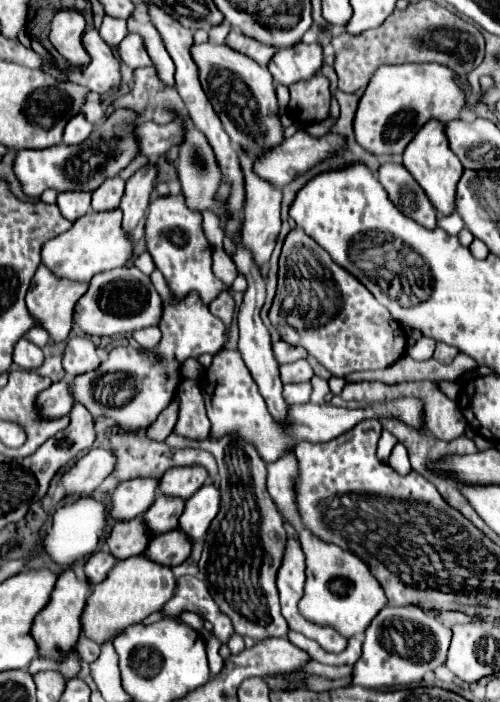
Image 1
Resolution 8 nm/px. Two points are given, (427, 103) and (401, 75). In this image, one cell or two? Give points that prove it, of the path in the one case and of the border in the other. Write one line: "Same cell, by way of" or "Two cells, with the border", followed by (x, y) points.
Same cell, by way of (412, 91)

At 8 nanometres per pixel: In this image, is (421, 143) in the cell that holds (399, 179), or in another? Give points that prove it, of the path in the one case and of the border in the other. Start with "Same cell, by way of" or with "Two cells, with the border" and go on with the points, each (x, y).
Two cells, with the border (401, 161), (406, 170), (414, 177), (414, 180), (424, 189), (424, 194), (426, 194), (432, 206), (437, 210), (439, 216)

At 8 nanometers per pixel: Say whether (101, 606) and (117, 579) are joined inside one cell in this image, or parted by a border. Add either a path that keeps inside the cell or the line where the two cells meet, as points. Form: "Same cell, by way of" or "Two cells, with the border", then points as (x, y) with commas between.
Same cell, by way of (119, 594)

